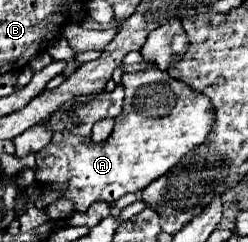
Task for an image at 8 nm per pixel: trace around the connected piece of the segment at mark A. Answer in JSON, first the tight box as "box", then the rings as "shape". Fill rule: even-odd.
{"box":[36,67,214,213],"shape":[[[158,67],[122,75],[122,85],[126,91],[124,107],[104,145],[92,143],[90,136],[64,131],[60,143],[50,143],[36,153],[36,183],[48,185],[50,189],[66,185],[62,197],[70,199],[78,213],[84,213],[92,203],[114,203],[130,191],[142,191],[202,145],[210,133],[214,111],[208,97],[192,91],[182,81],[162,77]],[[142,111],[170,113],[166,117],[148,117]]]}

